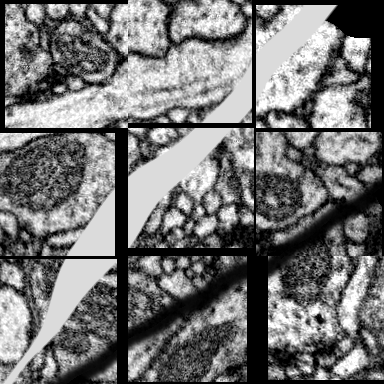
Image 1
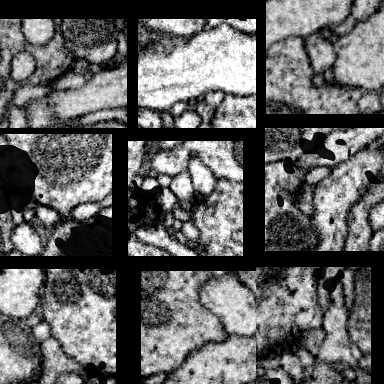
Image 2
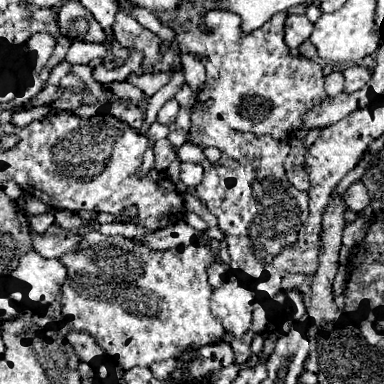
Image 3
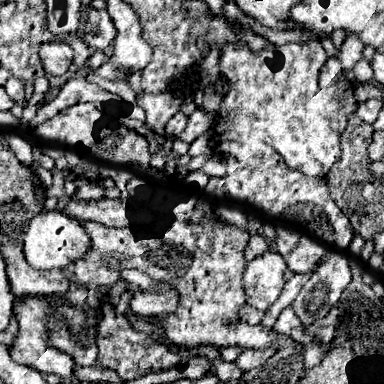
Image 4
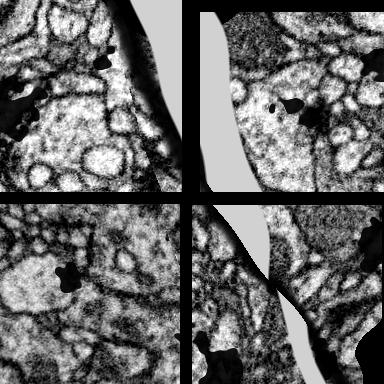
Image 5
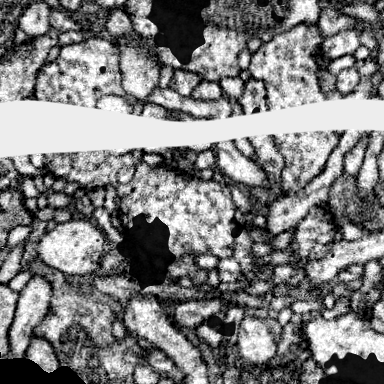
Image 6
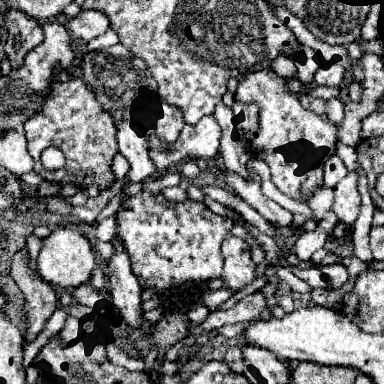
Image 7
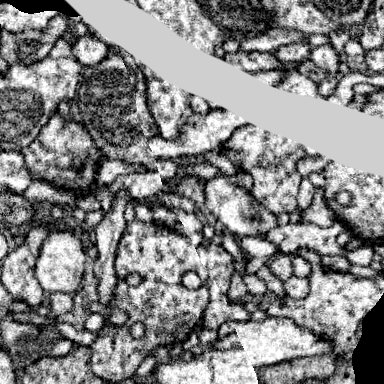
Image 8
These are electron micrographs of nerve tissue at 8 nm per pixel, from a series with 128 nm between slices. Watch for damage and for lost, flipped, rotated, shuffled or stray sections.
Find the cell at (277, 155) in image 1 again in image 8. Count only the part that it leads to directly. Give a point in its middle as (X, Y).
(270, 152)

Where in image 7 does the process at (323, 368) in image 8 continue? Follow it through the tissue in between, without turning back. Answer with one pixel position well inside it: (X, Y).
(309, 382)

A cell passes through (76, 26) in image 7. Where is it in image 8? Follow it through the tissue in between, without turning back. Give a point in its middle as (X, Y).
(88, 51)

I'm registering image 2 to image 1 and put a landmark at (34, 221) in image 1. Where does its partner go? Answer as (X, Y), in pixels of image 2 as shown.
(54, 194)

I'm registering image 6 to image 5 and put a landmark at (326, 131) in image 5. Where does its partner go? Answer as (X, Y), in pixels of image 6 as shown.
(335, 81)

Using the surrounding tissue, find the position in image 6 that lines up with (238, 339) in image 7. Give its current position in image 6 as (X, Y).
(242, 327)

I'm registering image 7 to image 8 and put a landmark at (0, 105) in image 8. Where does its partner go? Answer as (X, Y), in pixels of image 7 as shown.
(3, 90)

